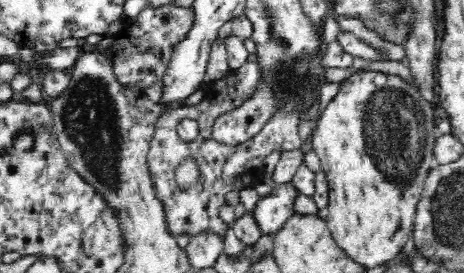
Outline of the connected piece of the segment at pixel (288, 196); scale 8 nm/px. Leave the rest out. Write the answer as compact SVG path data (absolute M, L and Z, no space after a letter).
M293 181L278 184L257 202L252 215L264 235L275 234L293 216L295 199L300 192Z

